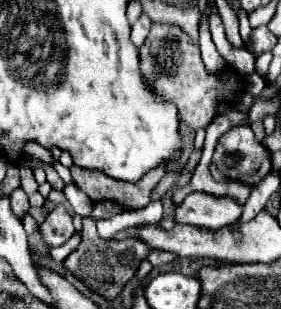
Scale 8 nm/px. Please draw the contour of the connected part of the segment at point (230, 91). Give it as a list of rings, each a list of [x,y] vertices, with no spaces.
[[[152,23],[150,35],[140,47],[140,71],[146,85],[158,95],[172,101],[178,107],[180,125],[186,125],[190,131],[208,129],[214,121],[220,105],[230,105],[234,99],[248,89],[248,83],[242,75],[234,75],[234,69],[224,63],[222,73],[210,73],[202,61],[200,47],[190,41],[190,35],[176,25]]]

